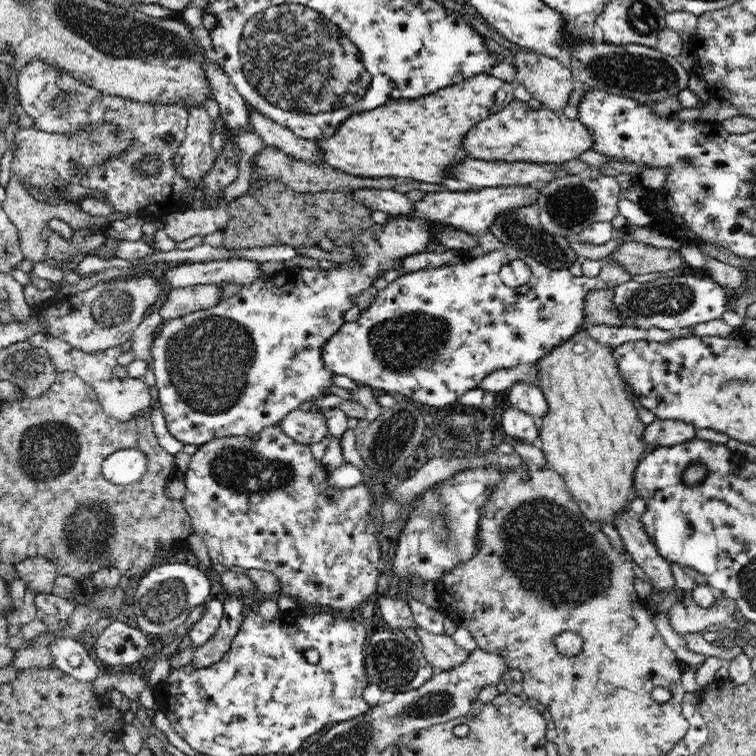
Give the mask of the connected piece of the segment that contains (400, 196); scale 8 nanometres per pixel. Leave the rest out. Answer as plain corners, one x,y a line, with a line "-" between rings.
354,189
348,190
356,202
370,207
372,210
381,210
389,215
410,214
413,201
404,193
394,189

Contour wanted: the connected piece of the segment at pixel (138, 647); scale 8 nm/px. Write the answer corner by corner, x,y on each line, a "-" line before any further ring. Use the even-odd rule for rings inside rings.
114,621
103,630
102,634
96,635
96,642
92,647
103,669
121,667
133,668
140,666
142,660
151,657
148,644
150,644
150,636
143,633
138,627
131,627
123,621

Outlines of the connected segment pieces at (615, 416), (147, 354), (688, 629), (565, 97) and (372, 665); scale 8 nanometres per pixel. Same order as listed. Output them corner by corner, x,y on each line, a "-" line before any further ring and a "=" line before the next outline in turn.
586,325
563,345
556,346
546,357
534,362
538,369
538,384
548,404
548,414
542,416
542,426
538,426
538,436
542,441
542,451
548,466
564,479
568,493
578,504
584,517
592,522
610,522
618,512
630,512
632,500
638,498
636,490
636,472
640,460
646,454
644,428
646,425
638,419
636,406
628,398
626,385
616,357
611,347
593,340
587,333
=
160,303
154,304
151,313
142,320
140,326
134,329
131,336
131,349
116,358
118,365
126,366
136,359
142,360
147,366
152,366
152,344
165,322
159,314
158,306
=
682,594
667,612
672,629
678,634
696,634
710,625
729,624
738,618
737,613
730,614
730,604
736,604
731,598
718,595
711,608
698,607
692,596
=
521,49
513,56
515,82
523,84
531,98
548,110
563,111
574,90
574,77
570,70
559,61
527,52
527,49
=
376,631
364,646
364,667
368,682
378,684
381,690
406,692
422,686
434,676
434,667
426,660
420,644
416,645
402,631

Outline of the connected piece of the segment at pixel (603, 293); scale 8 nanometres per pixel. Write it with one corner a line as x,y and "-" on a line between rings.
592,290
584,300
584,320
592,325
626,327
620,312
616,311
612,290

